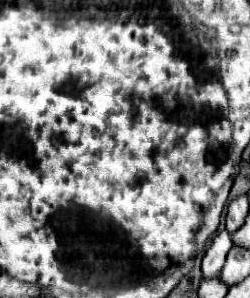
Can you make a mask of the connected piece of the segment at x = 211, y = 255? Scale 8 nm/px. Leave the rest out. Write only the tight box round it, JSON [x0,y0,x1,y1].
[203,231,233,277]

